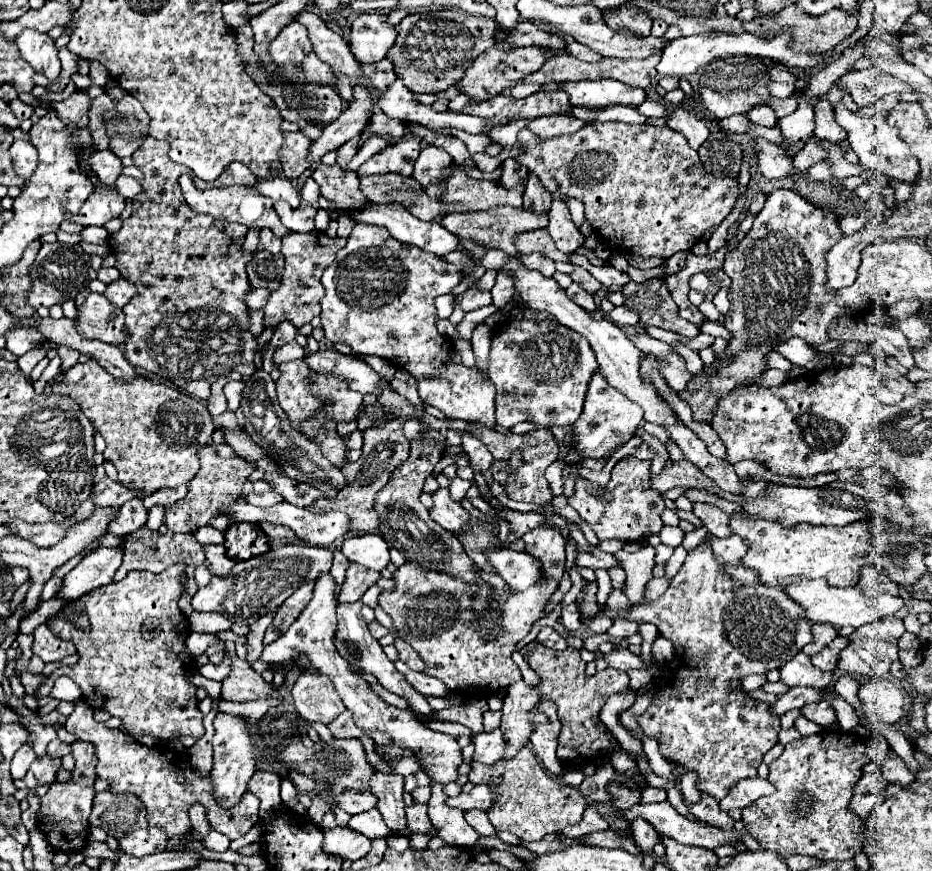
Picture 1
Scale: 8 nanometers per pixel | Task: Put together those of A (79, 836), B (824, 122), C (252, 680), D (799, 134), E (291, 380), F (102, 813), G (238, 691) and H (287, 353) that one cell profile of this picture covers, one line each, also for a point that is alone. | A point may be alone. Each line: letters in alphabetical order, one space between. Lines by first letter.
A
B
C G
D
E
F
H

